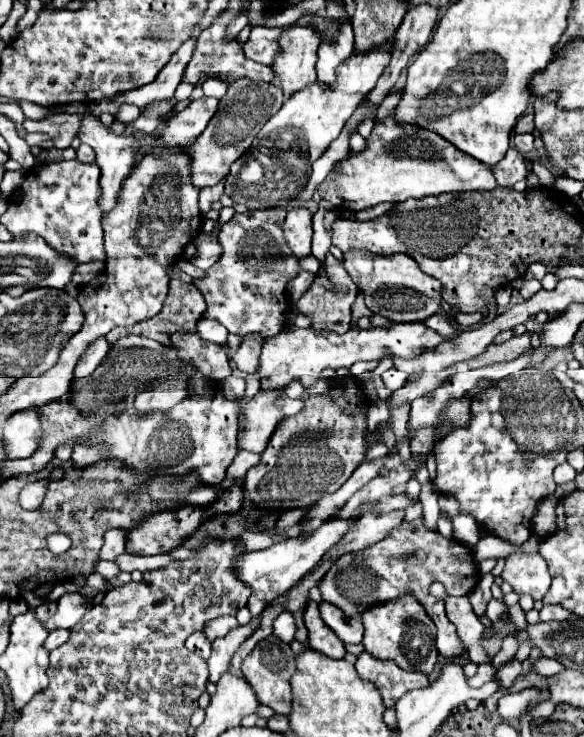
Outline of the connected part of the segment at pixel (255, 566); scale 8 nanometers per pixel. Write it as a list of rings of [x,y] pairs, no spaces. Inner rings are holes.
[[[356,517],[350,519],[334,519],[334,521],[326,521],[322,523],[314,533],[310,533],[308,537],[300,537],[300,539],[284,539],[280,543],[274,543],[268,549],[262,551],[252,551],[246,553],[244,557],[236,559],[236,565],[240,567],[240,579],[244,579],[250,587],[252,587],[252,597],[248,601],[248,609],[250,613],[256,617],[260,615],[260,611],[264,607],[268,607],[268,603],[272,603],[276,597],[284,595],[284,591],[292,589],[306,573],[310,573],[320,559],[324,557],[324,553],[328,549],[332,549],[356,523]]]

